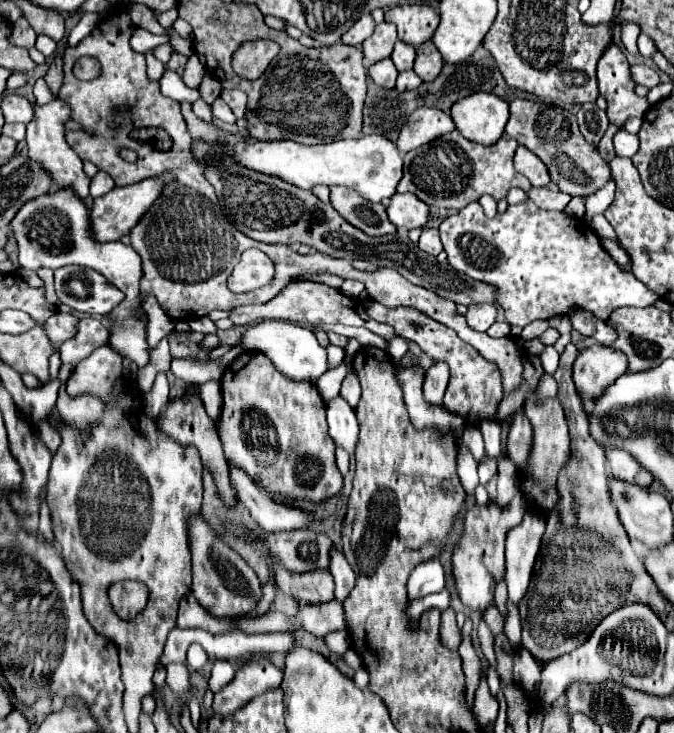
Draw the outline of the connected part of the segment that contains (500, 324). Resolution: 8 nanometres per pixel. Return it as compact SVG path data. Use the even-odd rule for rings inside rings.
M495 321L495 323L487 329L487 333L489 333L491 337L505 337L505 335L509 335L509 331L511 331L511 325L509 325L507 321Z

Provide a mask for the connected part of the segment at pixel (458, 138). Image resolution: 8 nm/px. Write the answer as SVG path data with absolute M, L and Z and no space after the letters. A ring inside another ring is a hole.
M459 131L447 133L433 143L427 143L419 149L413 149L405 155L403 179L397 185L397 193L413 193L423 203L435 205L439 209L463 209L469 203L479 201L481 195L491 195L495 201L507 197L509 189L521 187L523 191L531 189L529 179L513 167L513 155L517 149L515 139L499 139L491 147L483 147L465 139Z

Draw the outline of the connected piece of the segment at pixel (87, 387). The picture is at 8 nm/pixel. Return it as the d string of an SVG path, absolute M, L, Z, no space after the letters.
M109 345L99 347L71 371L67 379L67 393L71 397L91 393L101 397L103 401L109 401L113 383L121 377L119 363L121 363L121 355L117 355Z

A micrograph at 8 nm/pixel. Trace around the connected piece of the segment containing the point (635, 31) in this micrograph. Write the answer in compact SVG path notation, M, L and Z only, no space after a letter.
M623 23L621 27L623 27L621 39L623 39L625 49L627 49L629 53L633 53L633 55L639 55L639 51L637 51L637 37L639 37L641 29L637 27L637 23Z

